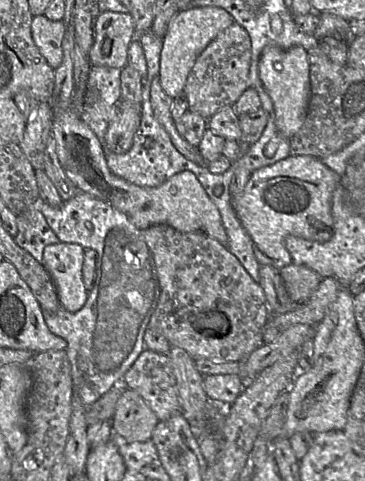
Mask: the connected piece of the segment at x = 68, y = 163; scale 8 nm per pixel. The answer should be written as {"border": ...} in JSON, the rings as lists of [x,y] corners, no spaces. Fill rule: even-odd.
{"border":[[[73,109],[54,113],[51,134],[56,143],[59,162],[67,177],[81,191],[124,213],[139,230],[166,224],[183,233],[204,232],[222,245],[227,245],[228,238],[220,212],[192,172],[176,173],[158,187],[141,187],[114,175],[107,165],[99,139]]]}

